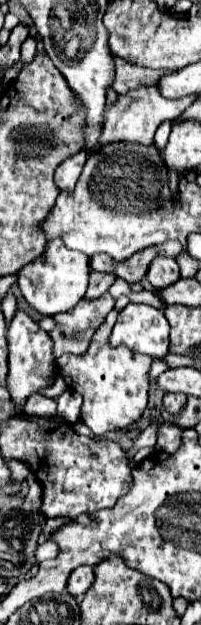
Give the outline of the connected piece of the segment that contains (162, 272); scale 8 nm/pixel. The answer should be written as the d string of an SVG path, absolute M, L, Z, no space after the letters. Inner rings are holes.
M158 255L158 257L152 259L152 263L148 267L148 273L146 273L146 279L156 289L164 289L166 285L174 283L178 277L180 277L180 273L178 273L176 259L166 259L162 255Z

